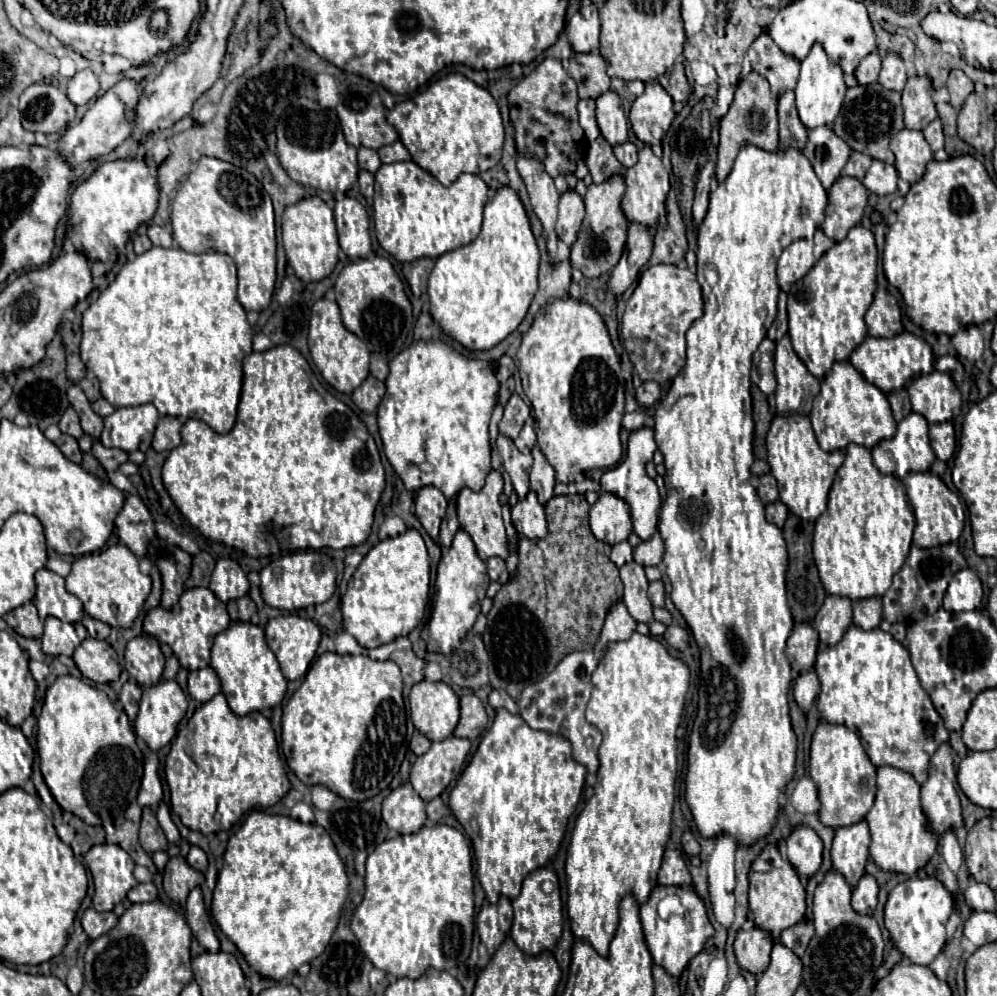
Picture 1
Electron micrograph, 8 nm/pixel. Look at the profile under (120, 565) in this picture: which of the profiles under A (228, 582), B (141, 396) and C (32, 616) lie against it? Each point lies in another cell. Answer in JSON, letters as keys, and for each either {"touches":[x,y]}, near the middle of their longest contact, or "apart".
{"A":"apart","B":"apart","C":"apart"}

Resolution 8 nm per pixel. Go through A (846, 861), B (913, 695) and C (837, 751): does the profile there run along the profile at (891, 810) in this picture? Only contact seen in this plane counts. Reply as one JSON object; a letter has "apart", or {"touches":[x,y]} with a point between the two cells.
{"A":{"touches":[870,837]},"B":{"touches":[902,769]},"C":{"touches":[875,793]}}

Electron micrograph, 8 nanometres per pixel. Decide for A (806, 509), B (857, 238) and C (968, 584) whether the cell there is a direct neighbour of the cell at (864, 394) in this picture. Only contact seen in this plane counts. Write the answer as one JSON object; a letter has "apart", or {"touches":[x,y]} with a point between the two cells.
{"A":{"touches":[817,440]},"B":{"touches":[832,365]},"C":"apart"}

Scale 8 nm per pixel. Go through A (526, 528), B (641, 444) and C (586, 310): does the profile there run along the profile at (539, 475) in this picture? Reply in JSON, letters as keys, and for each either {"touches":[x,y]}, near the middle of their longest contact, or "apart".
{"A":{"touches":[537,496]},"B":"apart","C":{"touches":[548,461]}}

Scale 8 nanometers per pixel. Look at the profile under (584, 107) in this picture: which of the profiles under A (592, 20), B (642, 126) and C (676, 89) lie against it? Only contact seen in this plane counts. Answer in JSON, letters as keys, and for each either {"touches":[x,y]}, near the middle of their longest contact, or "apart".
{"A":"apart","B":"apart","C":"apart"}

